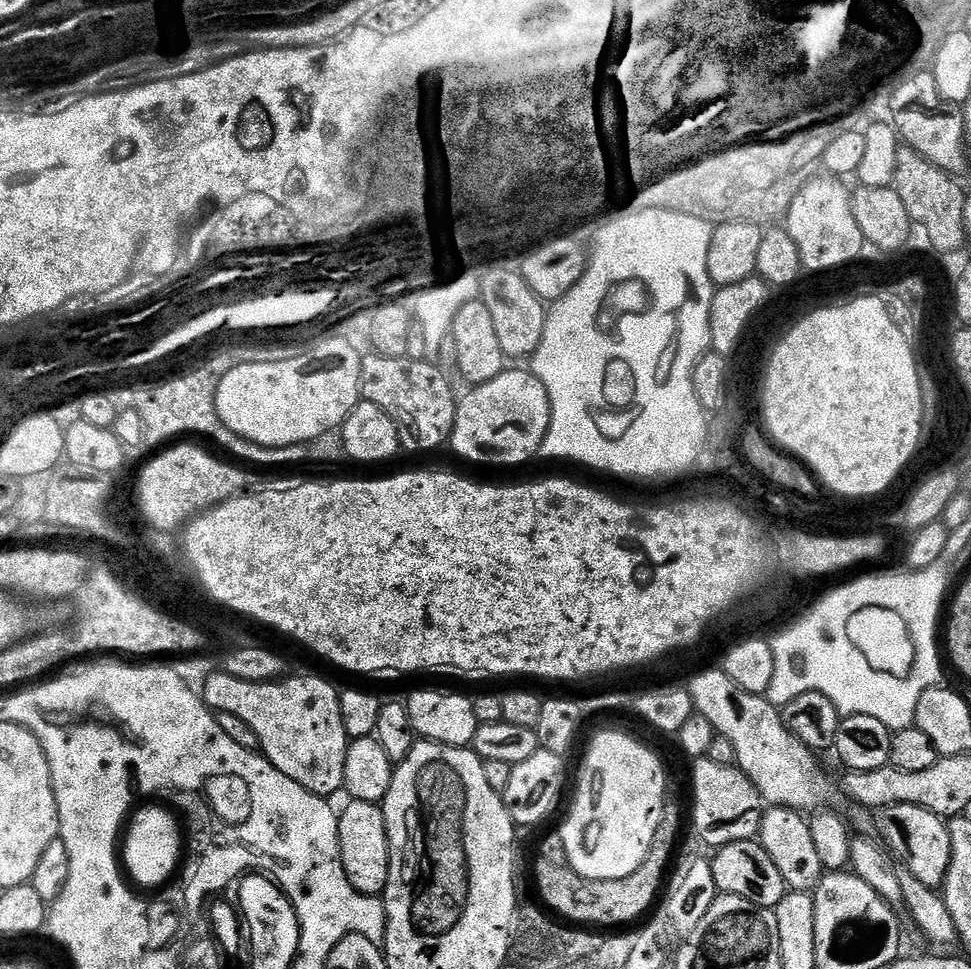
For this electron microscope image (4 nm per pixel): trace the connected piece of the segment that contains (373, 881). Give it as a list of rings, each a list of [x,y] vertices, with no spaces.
[[[349,799],[340,818],[340,853],[350,886],[367,896],[380,896],[390,874],[390,846],[384,809],[380,804]]]

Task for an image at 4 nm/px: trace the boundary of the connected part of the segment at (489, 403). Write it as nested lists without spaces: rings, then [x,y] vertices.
[[[506,368],[504,372],[498,377],[492,379],[490,382],[484,384],[475,385],[472,389],[468,390],[468,394],[464,395],[457,401],[454,430],[452,431],[451,438],[449,440],[449,447],[462,458],[474,463],[482,464],[484,466],[520,466],[533,457],[536,458],[541,448],[542,442],[545,440],[545,436],[549,430],[549,420],[552,417],[552,411],[550,410],[549,394],[546,392],[546,386],[543,386],[541,380],[532,373],[531,370],[524,368],[524,370],[512,370],[512,368]]]

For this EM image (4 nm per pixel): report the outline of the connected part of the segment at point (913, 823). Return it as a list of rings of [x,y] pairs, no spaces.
[[[922,806],[881,808],[878,816],[880,816],[880,832],[885,836],[883,839],[897,857],[900,855],[904,859],[904,864],[908,867],[907,875],[913,876],[918,883],[924,883],[930,889],[939,889],[948,873],[952,853],[950,830],[945,817],[930,810],[922,810]]]

